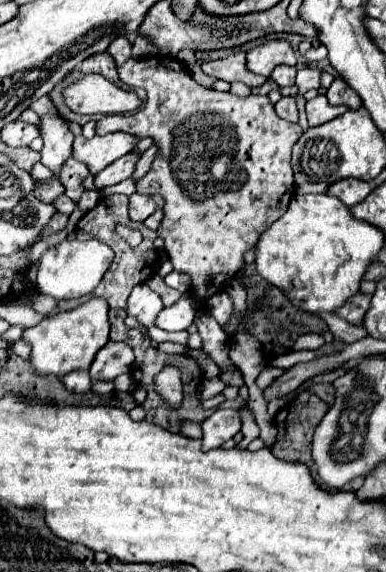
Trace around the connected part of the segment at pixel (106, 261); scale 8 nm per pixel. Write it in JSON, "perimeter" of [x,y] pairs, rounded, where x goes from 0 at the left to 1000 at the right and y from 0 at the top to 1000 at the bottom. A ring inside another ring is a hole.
{"perimeter":[[[168,418],[148,425],[142,432],[127,432],[96,453],[96,491],[91,495],[111,516],[127,516],[137,523],[205,523],[205,519],[231,516],[256,498],[288,456],[293,456],[288,432],[277,432],[272,425],[251,418],[241,421]]]}

